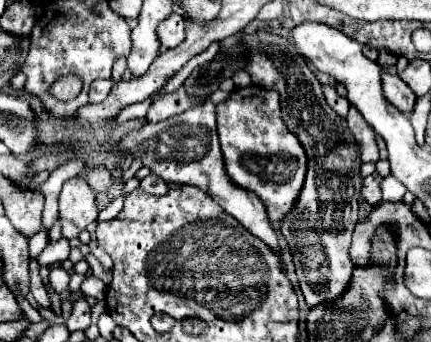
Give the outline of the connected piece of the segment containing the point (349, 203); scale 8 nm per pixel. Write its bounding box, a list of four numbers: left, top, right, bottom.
[241,31,363,307]

